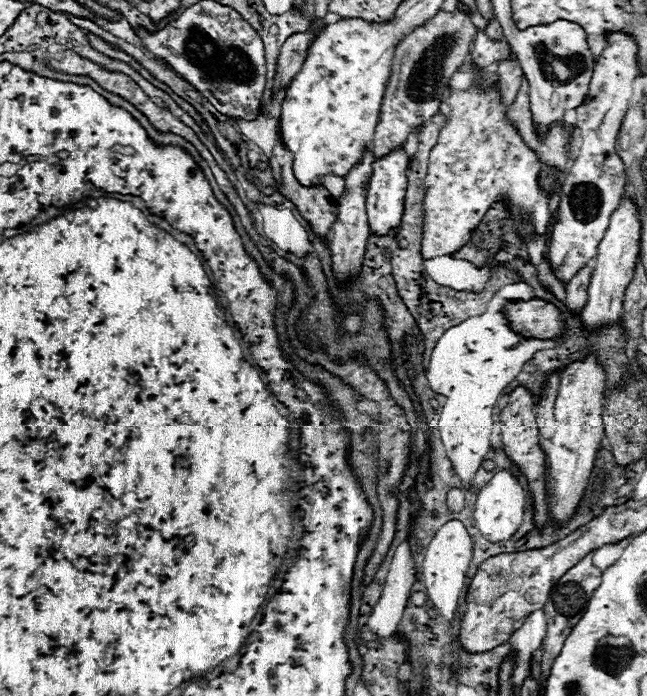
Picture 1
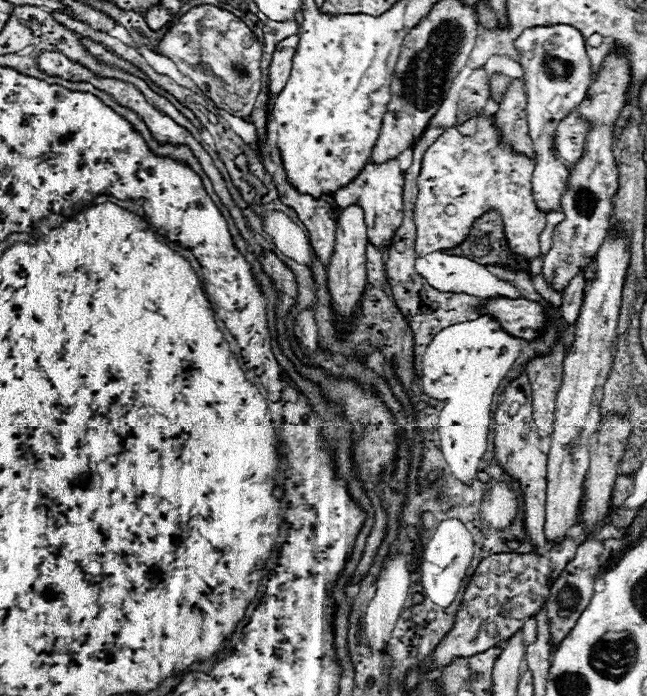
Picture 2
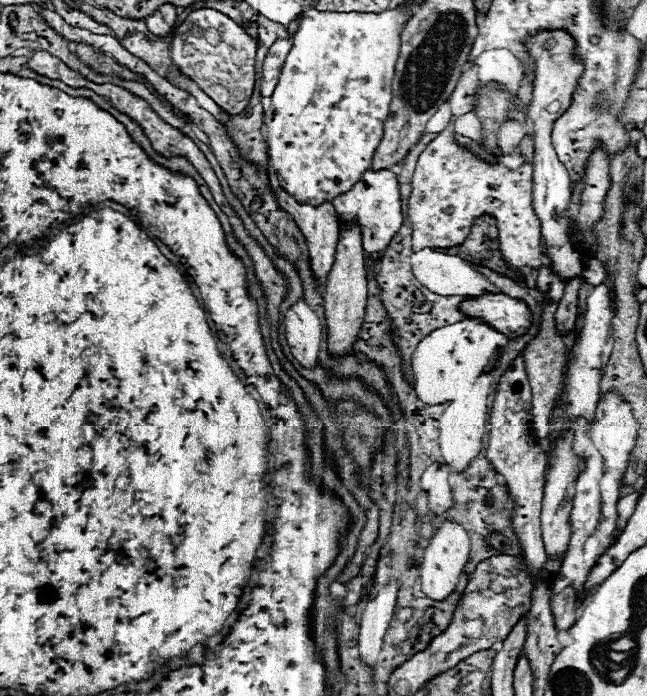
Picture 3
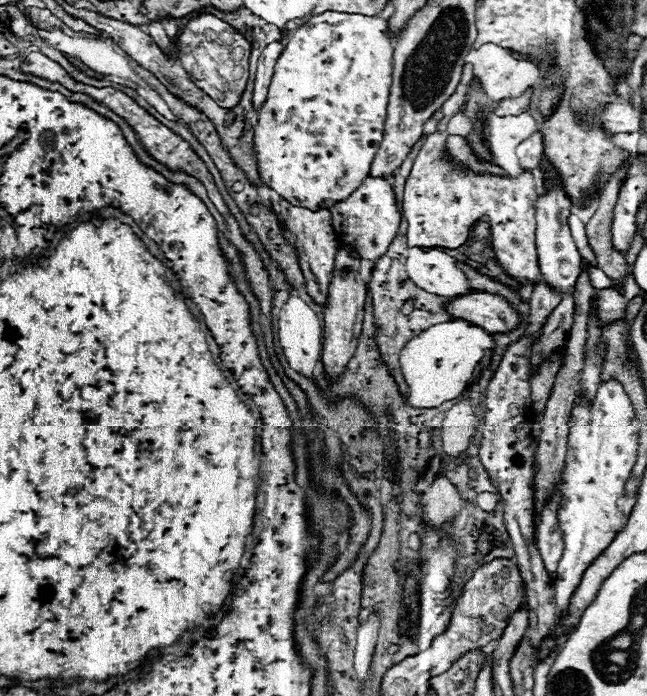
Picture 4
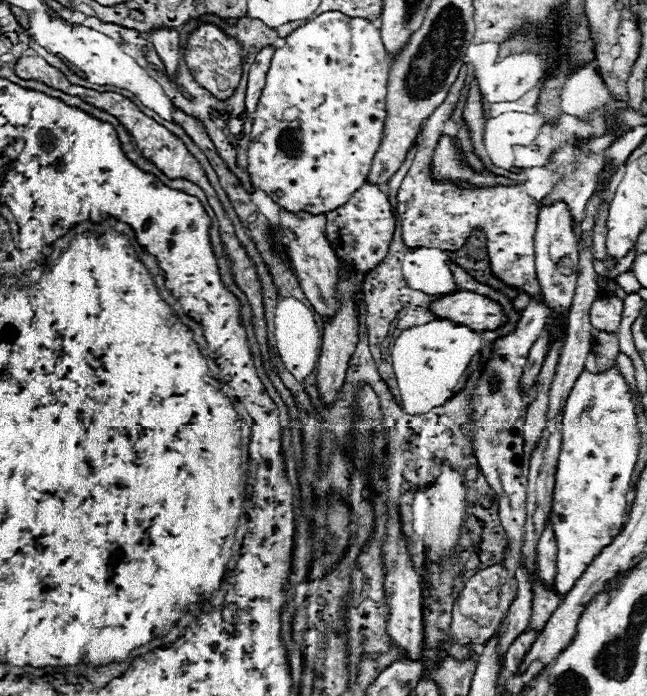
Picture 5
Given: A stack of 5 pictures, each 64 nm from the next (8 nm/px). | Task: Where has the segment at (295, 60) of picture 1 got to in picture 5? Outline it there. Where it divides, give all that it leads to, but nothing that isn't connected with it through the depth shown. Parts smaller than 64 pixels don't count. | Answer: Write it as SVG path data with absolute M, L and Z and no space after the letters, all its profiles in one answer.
M266 46L254 66L250 68L248 72L248 88L246 88L246 112L254 112L258 102L260 102L260 96L262 96L262 90L264 90L264 84L266 84L266 74L270 70L270 62L272 62L272 56L274 56L276 48L274 46Z

